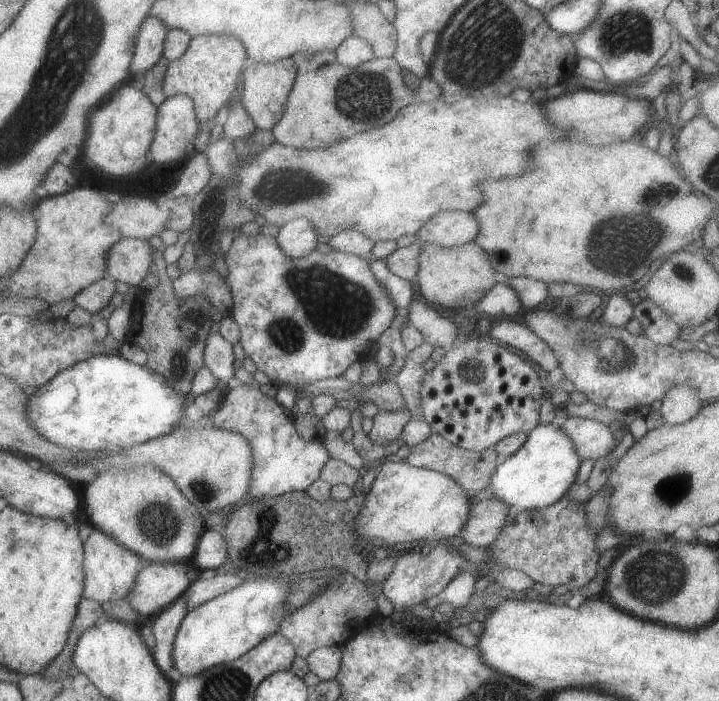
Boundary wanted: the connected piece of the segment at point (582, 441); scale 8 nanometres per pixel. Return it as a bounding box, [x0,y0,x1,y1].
[559,417,618,461]

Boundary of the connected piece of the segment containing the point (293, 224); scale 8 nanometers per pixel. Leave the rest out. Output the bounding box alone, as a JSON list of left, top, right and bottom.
[278,217,318,259]

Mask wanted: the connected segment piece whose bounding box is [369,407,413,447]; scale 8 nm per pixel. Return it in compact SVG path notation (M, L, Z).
M405 407L397 411L380 410L375 417L375 429L369 434L369 438L376 445L383 445L396 442L406 423L412 419L411 412Z

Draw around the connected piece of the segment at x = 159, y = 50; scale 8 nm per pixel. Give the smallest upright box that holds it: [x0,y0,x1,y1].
[131,18,172,75]

